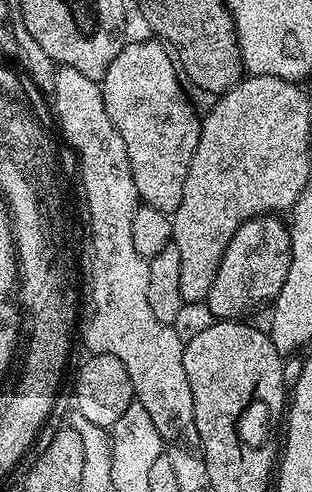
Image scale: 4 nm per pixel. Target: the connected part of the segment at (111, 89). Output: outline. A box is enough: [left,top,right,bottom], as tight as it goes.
[101,40,201,215]

